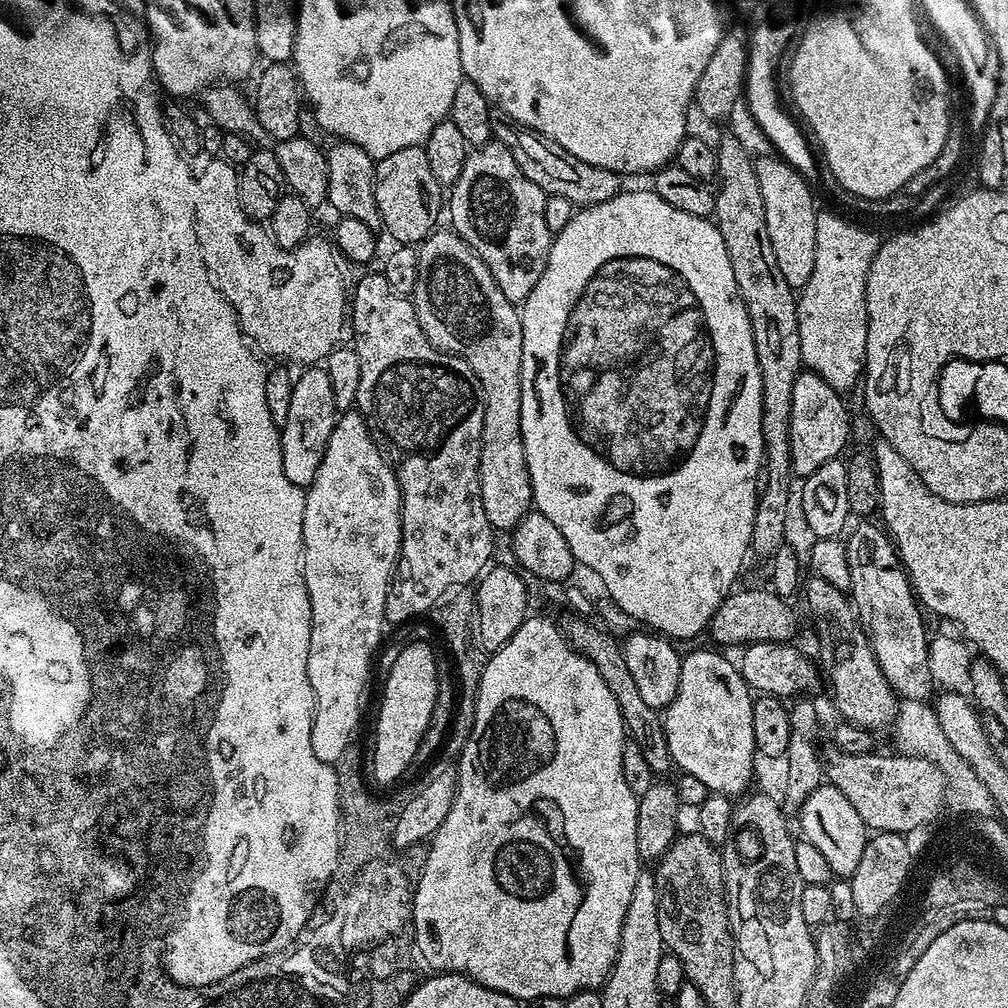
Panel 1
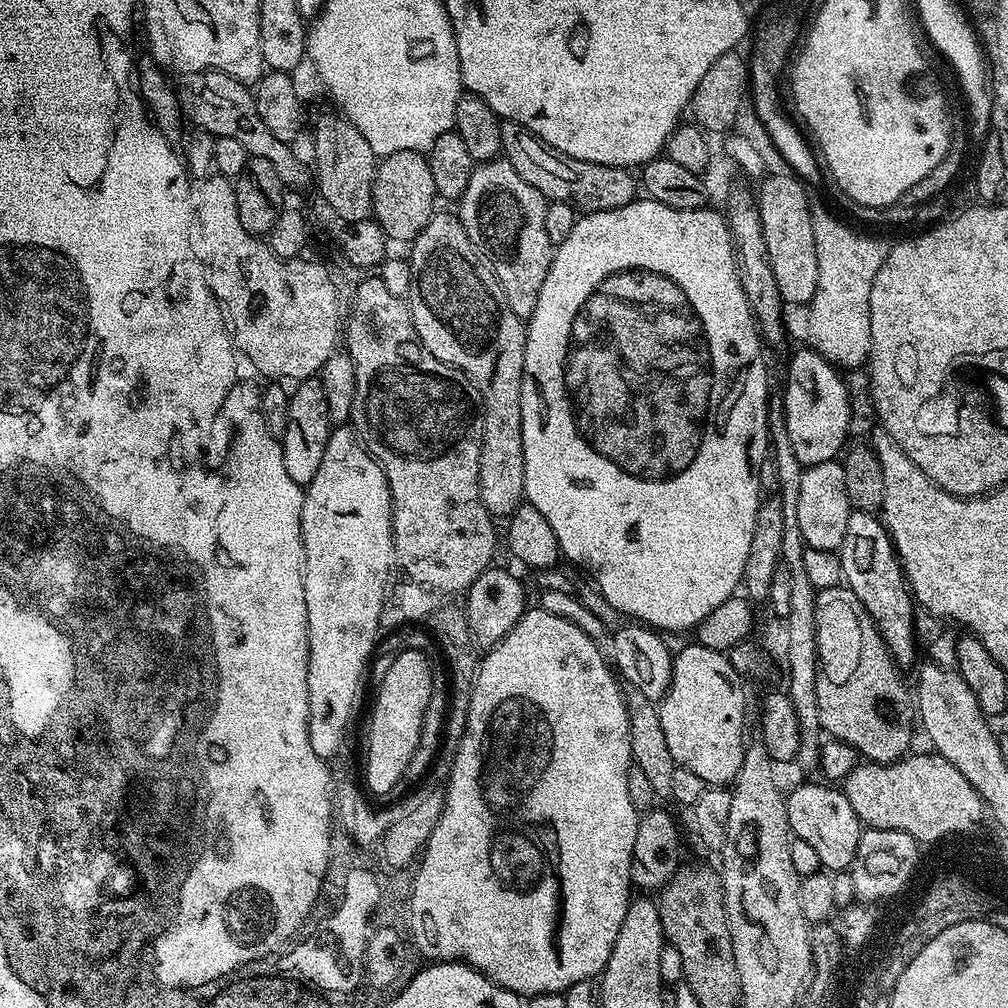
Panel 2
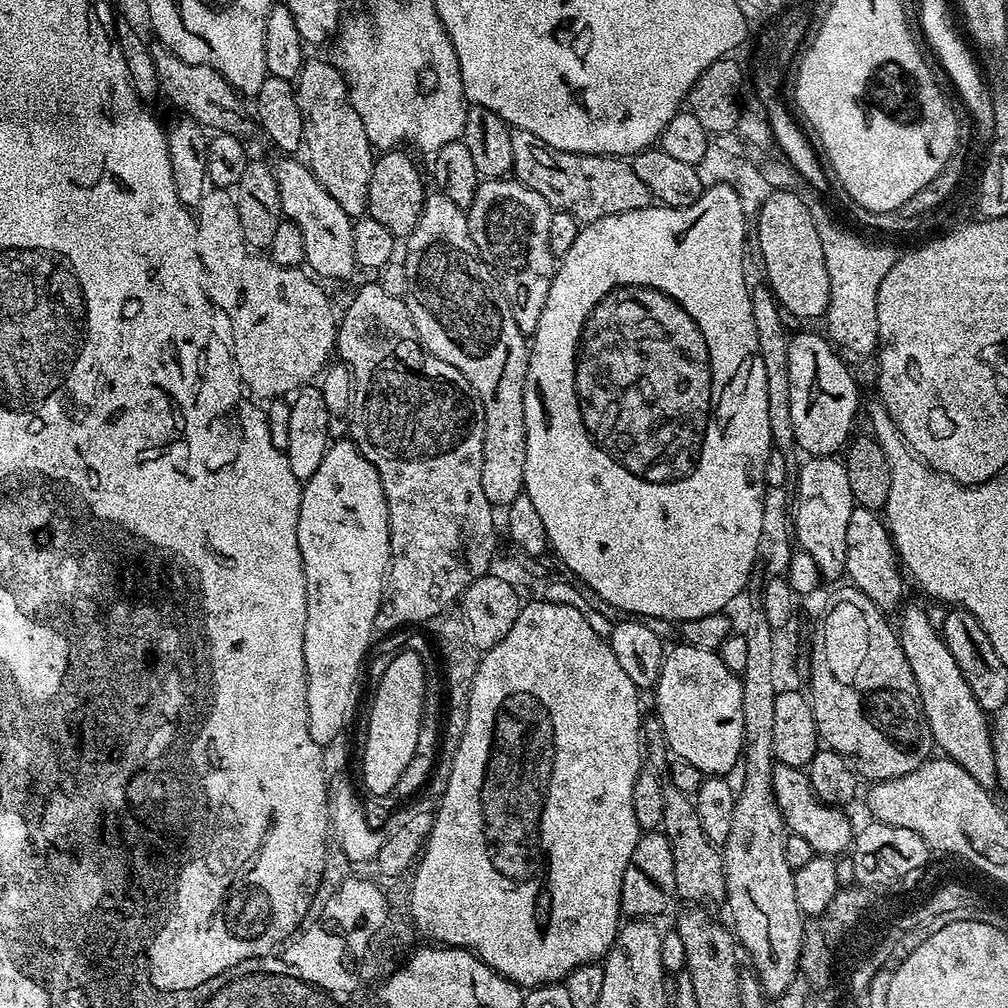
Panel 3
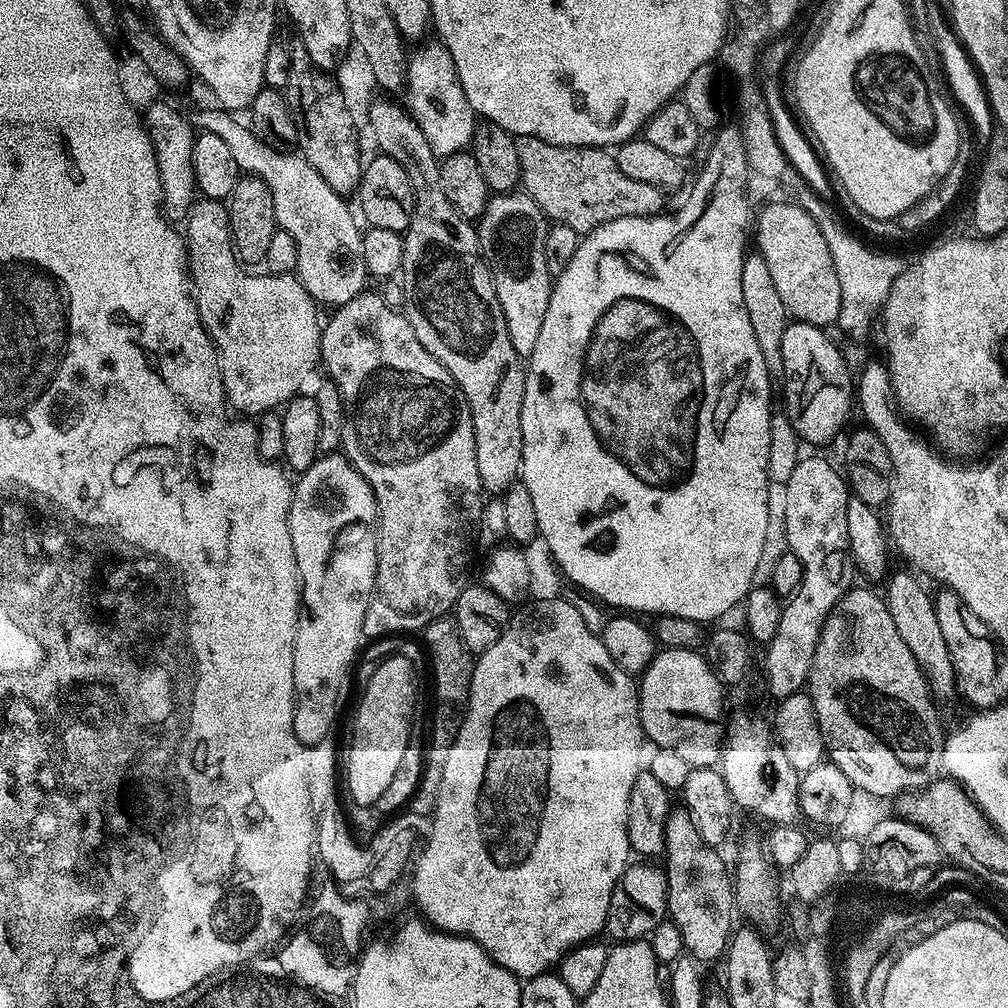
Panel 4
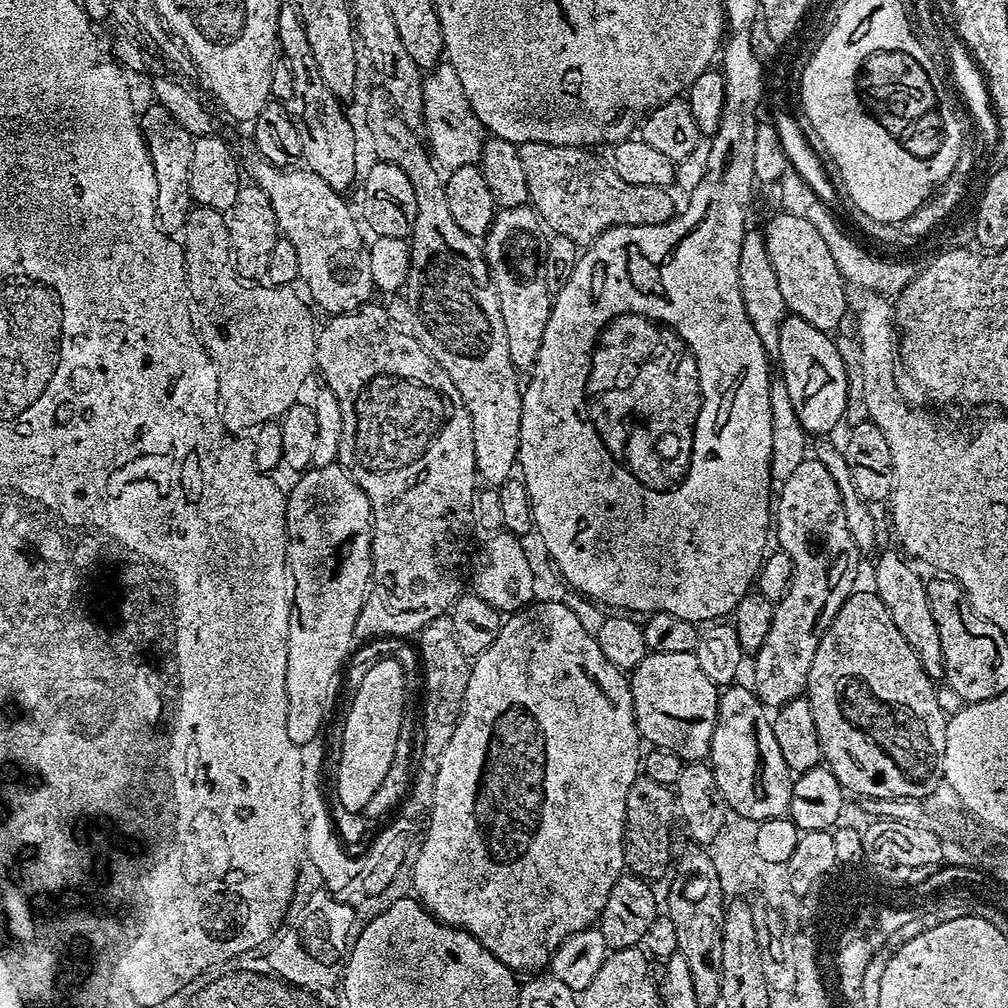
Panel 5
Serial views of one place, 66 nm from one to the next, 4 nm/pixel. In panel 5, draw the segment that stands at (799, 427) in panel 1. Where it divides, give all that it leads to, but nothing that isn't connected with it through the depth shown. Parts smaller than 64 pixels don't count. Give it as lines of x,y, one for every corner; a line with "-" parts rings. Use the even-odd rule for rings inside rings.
788,314
782,322
781,341
778,343
779,375
786,382
786,390
790,390
790,402
794,404
794,414
798,414
798,422
805,432
816,438
832,434
828,432
835,430
836,423
843,418
844,411
848,408
848,372
844,369
844,360
832,339
829,333
810,326
810,322
797,316

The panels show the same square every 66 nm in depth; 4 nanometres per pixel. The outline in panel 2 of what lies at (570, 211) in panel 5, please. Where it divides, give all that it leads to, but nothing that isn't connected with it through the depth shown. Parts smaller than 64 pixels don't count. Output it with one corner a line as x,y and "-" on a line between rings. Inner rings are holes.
501,120
500,129
502,130
503,155
514,166
514,170
518,170
518,174
522,178
526,178
526,182
530,182
530,186
534,186
534,190
541,192
549,201
566,202
581,213
587,214
614,210
618,206
626,206
630,201
637,199
638,180
637,177
636,180
632,177
633,173
629,169
602,166
598,162
586,162
582,158
570,158
566,154
557,152
550,145
542,143
529,128
513,120

